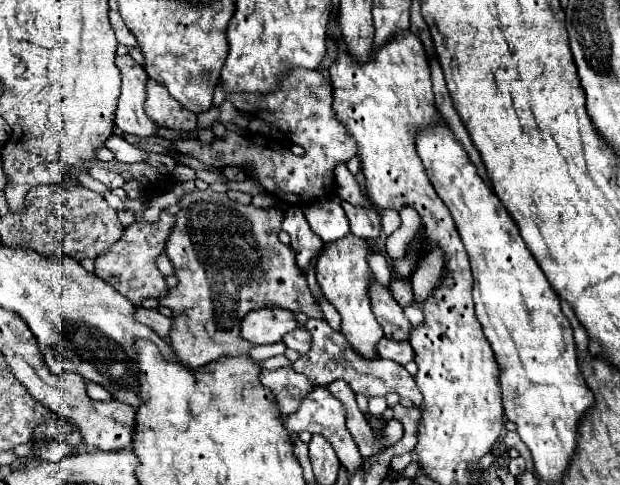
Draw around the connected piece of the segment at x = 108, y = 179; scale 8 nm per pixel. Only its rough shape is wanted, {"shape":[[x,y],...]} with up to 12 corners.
{"shape":[[91,166],[89,174],[109,190],[125,184],[121,174]]}

